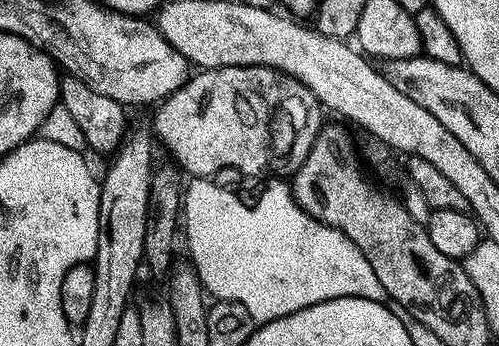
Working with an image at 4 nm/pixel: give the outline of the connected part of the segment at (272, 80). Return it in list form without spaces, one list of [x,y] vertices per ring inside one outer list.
[[[264,65],[205,69],[196,74],[154,110],[154,136],[175,156],[184,174],[211,179],[222,169],[236,169],[247,177],[266,178],[298,171],[325,124],[325,110],[305,83]]]

